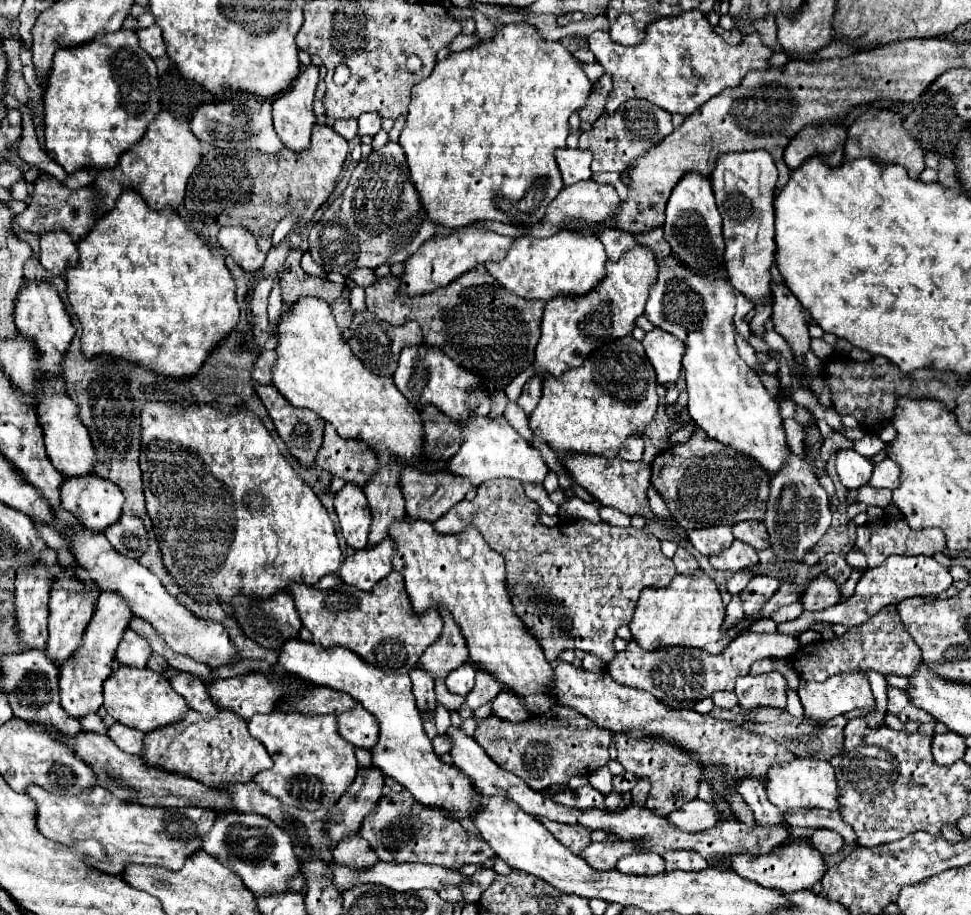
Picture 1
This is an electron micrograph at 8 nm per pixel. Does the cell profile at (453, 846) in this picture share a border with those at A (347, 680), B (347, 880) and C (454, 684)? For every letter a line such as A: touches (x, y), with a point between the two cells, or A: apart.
A: touches (430, 807)
B: touches (419, 862)
C: apart

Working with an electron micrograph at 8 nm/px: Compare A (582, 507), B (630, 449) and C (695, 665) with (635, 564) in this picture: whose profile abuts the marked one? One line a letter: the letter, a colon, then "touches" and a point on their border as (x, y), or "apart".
A: touches (586, 519)
B: apart
C: touches (612, 659)

